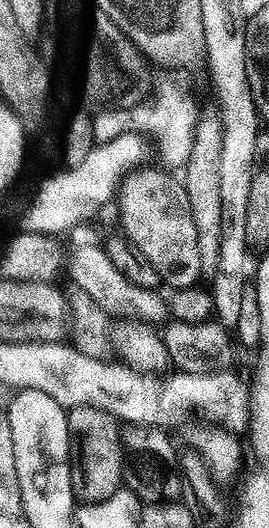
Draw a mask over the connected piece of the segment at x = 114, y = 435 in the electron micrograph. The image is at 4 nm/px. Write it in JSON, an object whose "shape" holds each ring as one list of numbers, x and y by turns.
{"shape":[[89,406,68,408,67,422,73,438,71,478,75,496,83,505,96,505,109,499,124,484,120,422,113,415]]}

